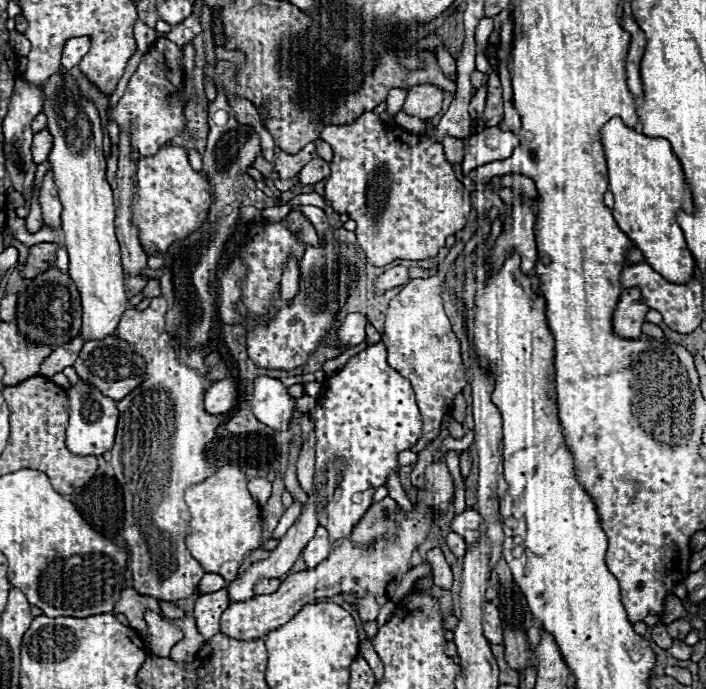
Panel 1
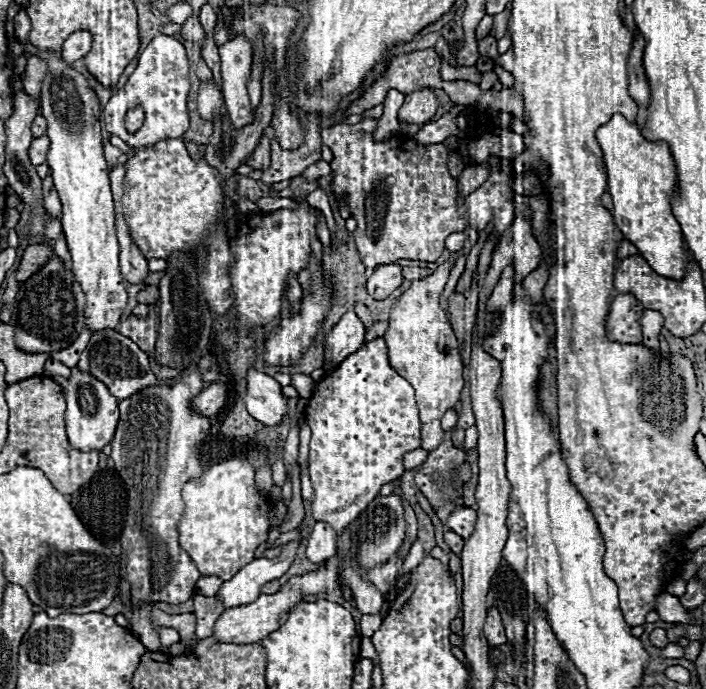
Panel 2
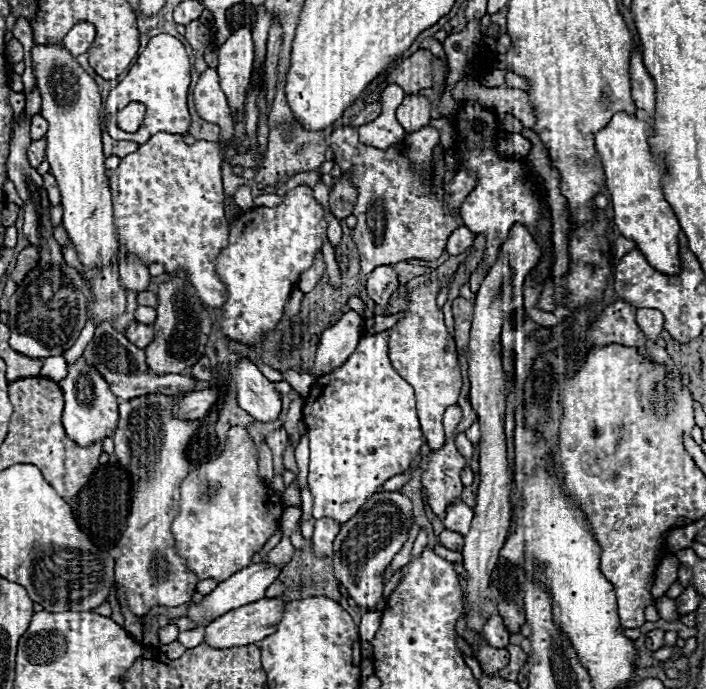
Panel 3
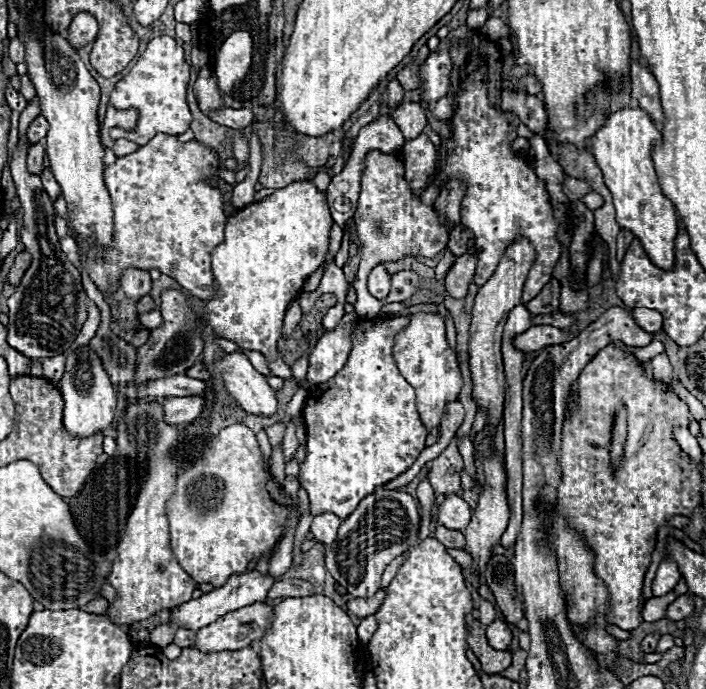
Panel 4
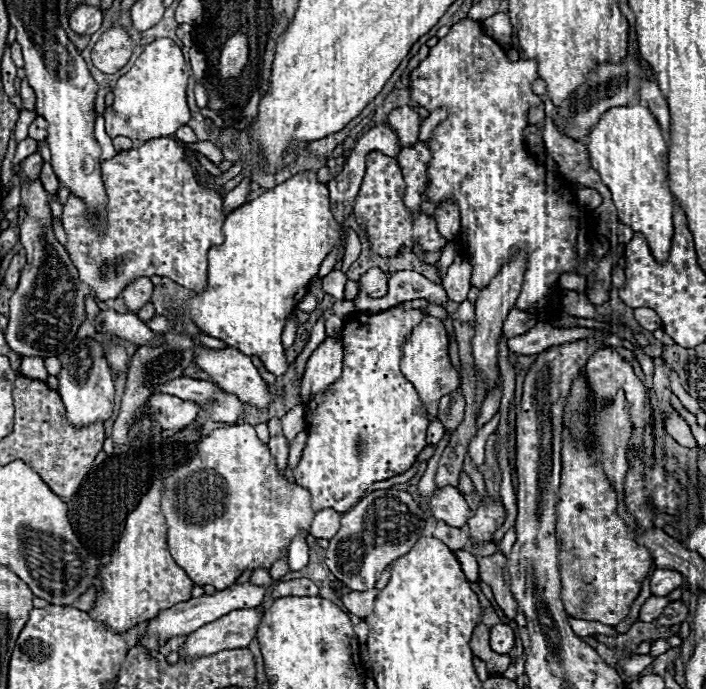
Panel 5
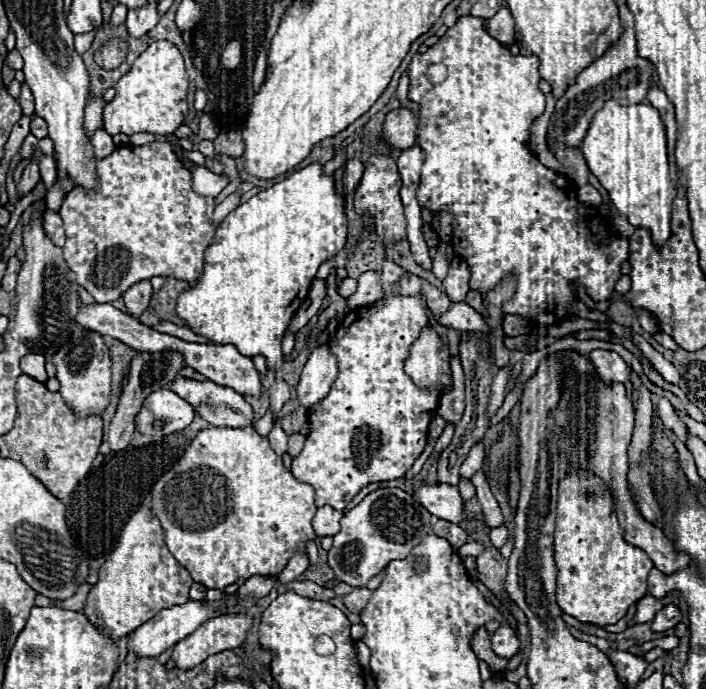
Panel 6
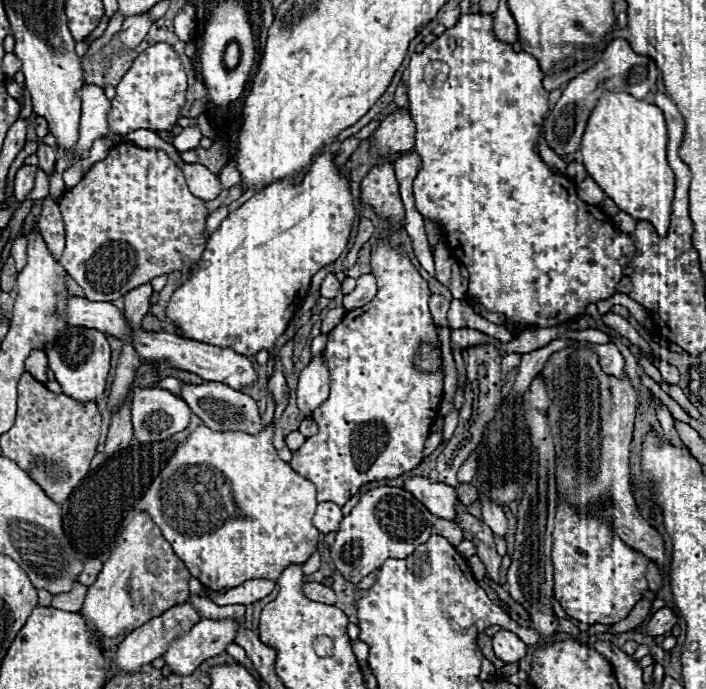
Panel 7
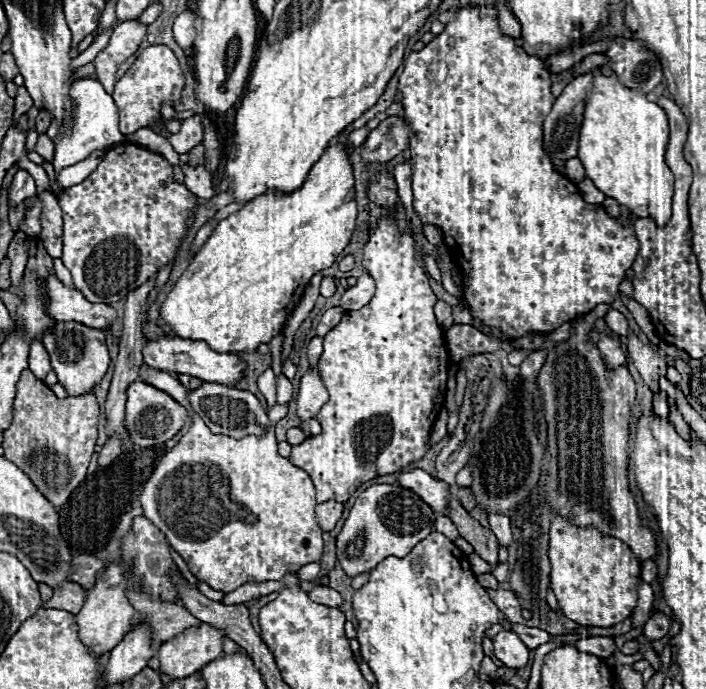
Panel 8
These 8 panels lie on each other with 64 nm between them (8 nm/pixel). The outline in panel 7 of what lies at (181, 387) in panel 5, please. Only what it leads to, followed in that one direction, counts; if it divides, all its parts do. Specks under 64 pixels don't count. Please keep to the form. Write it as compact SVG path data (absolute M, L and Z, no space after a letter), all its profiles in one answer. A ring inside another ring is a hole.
M182 382L180 394L186 400L186 404L192 408L192 412L196 416L200 416L204 420L204 424L210 426L212 430L248 432L248 434L260 434L264 430L256 400L240 390L234 390L234 388L220 384L220 382L204 382L204 384L196 384L196 386Z

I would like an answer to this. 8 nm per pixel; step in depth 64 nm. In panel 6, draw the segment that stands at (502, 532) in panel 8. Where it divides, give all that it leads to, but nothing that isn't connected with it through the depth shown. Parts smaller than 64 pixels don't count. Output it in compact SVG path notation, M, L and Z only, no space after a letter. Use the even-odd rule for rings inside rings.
M476 472L476 474L472 476L472 484L476 486L476 492L478 492L476 498L478 498L480 504L482 504L482 514L484 514L486 526L490 526L490 528L500 528L500 526L504 526L502 510L500 510L496 498L492 496L492 492L490 492L490 488L488 488L484 474L482 474L482 472Z

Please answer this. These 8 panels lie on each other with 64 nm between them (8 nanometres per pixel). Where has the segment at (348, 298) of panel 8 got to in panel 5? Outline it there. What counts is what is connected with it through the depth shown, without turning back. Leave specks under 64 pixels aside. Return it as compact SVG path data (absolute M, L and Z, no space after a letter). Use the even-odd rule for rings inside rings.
M370 268L360 278L360 292L364 292L370 298L382 298L388 292L388 280L386 274L380 268Z

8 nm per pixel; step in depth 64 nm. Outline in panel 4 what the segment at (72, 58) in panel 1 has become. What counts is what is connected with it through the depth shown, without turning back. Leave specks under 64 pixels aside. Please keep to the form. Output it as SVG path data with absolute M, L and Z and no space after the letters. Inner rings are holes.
M80 12L80 14L76 14L76 16L72 18L72 24L70 24L70 28L68 28L68 42L70 42L76 50L80 50L80 48L84 48L90 40L96 38L98 28L100 28L100 26L98 26L98 20L96 20L94 14L90 14L90 12Z

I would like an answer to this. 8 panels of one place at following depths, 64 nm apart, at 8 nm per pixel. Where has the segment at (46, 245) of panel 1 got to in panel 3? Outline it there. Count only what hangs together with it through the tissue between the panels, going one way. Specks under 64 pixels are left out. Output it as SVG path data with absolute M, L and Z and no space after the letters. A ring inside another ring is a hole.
M28 246L28 248L24 248L20 254L18 254L18 260L16 260L16 266L14 266L14 270L12 270L12 280L16 282L16 284L20 284L22 282L22 278L34 268L34 262L38 262L38 250L34 250L32 246Z

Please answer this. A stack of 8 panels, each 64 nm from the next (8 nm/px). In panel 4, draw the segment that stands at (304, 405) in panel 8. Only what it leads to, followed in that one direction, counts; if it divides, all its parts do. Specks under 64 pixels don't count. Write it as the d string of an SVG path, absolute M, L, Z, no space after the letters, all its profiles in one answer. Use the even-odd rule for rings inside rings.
M356 312L344 314L338 328L332 332L326 332L316 348L310 354L310 366L306 374L306 388L320 386L324 382L330 382L346 364L346 358L352 350L350 332L354 328L354 322L358 320Z

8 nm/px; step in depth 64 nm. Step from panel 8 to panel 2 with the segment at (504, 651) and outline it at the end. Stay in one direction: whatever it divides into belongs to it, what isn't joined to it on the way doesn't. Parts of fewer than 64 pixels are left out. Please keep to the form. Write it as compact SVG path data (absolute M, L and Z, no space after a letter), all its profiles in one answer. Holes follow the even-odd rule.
M496 608L488 610L488 618L484 624L484 636L488 638L490 646L502 646L506 644L506 634L504 634L504 626L500 620L500 614Z

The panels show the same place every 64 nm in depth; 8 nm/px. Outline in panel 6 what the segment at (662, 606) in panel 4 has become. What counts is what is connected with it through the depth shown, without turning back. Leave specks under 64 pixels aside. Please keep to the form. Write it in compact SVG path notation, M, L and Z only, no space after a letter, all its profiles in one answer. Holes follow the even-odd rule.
M646 594L646 596L638 602L638 606L636 606L636 614L634 614L632 620L628 622L628 626L650 622L650 620L654 618L654 614L656 614L660 608L662 608L662 604L660 604L656 598L652 598L650 594Z

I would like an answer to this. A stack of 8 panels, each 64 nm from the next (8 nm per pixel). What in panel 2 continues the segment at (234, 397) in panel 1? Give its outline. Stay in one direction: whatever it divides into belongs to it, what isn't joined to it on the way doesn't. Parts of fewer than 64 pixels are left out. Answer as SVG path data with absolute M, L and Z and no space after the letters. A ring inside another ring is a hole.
M214 382L192 400L192 410L200 416L214 416L226 406L226 398L228 398L226 384Z

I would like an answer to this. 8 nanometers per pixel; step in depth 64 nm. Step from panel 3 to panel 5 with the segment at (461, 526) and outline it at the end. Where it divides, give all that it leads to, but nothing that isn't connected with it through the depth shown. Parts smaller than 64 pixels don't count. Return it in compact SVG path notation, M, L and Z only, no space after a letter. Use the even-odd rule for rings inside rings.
M454 486L436 488L430 498L426 498L428 508L434 518L450 522L450 526L464 526L468 522L468 504L464 496Z

